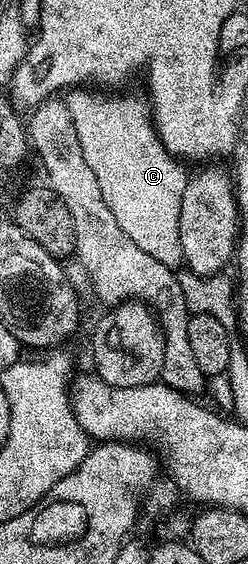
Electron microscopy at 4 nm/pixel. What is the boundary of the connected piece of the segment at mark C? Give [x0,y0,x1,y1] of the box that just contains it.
[65,88,189,267]

